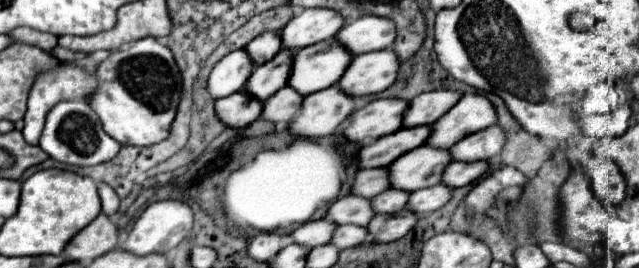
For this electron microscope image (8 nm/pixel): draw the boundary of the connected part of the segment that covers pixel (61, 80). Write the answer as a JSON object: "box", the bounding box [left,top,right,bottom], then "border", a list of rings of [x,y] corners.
{"box":[22,62,98,145],"border":[[[60,62],[52,70],[38,72],[36,78],[34,78],[30,96],[28,96],[28,112],[24,116],[24,130],[22,130],[22,134],[24,134],[26,142],[30,145],[38,145],[46,114],[48,114],[48,110],[54,104],[58,104],[62,100],[88,100],[94,94],[96,86],[98,86],[96,74],[92,74],[92,72],[88,72],[88,70],[80,68],[80,66],[74,66],[74,64],[66,64],[66,62]]]}

